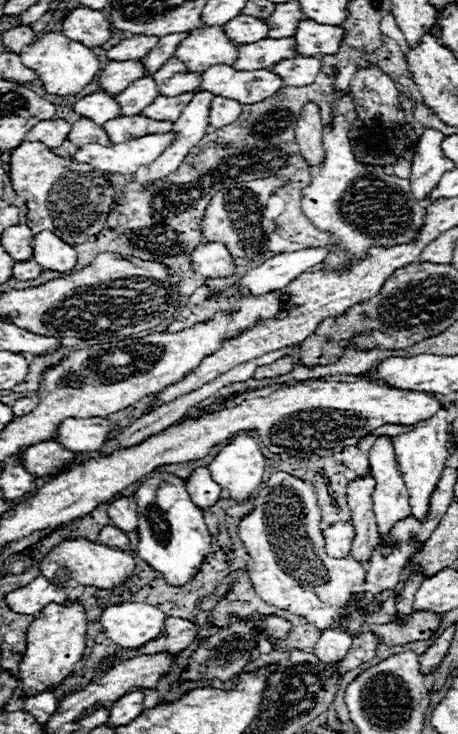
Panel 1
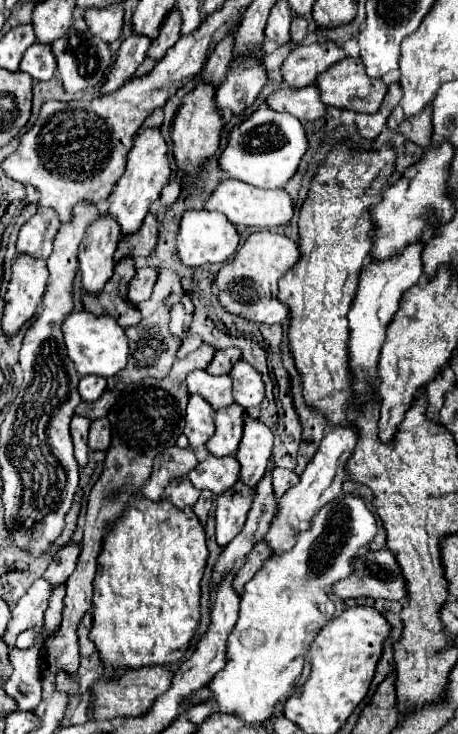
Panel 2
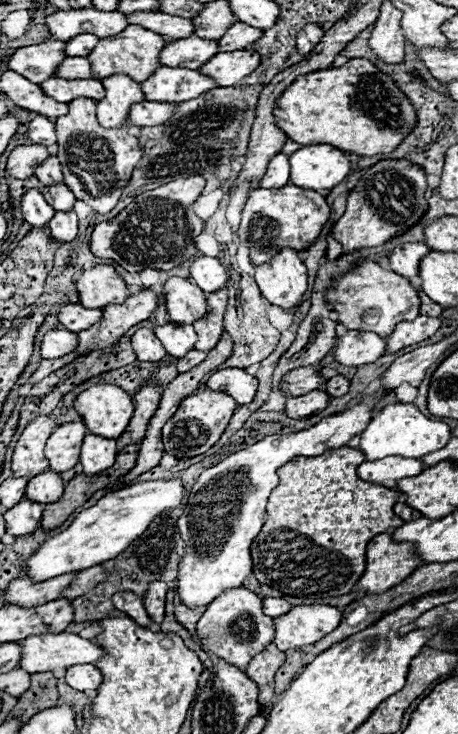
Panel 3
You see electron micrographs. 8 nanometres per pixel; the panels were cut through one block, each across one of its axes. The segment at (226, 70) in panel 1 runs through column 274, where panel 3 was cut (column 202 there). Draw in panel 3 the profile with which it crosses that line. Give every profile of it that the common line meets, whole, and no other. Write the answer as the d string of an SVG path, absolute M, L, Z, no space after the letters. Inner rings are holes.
M160 66L142 82L142 92L148 102L184 102L212 88L218 88L218 84L198 70L168 66Z

